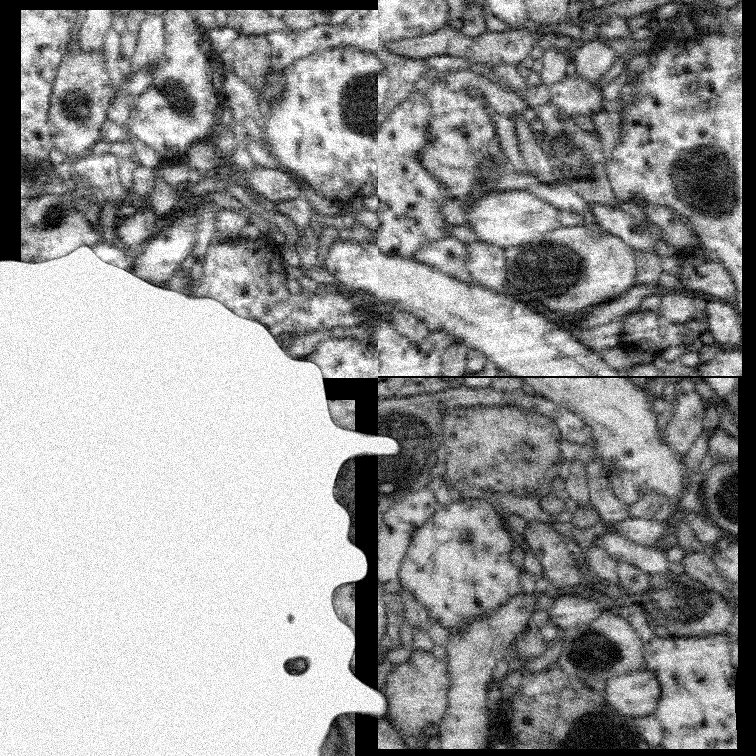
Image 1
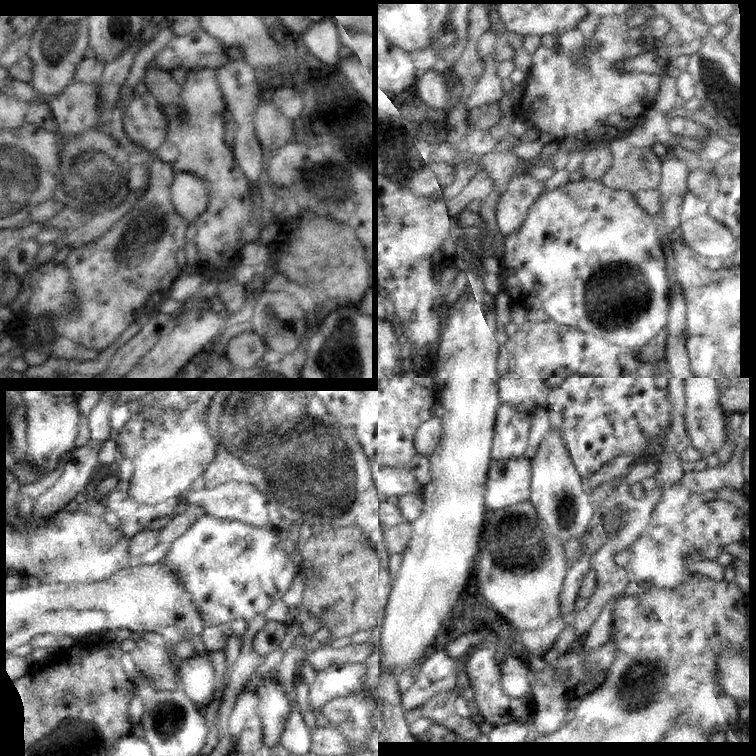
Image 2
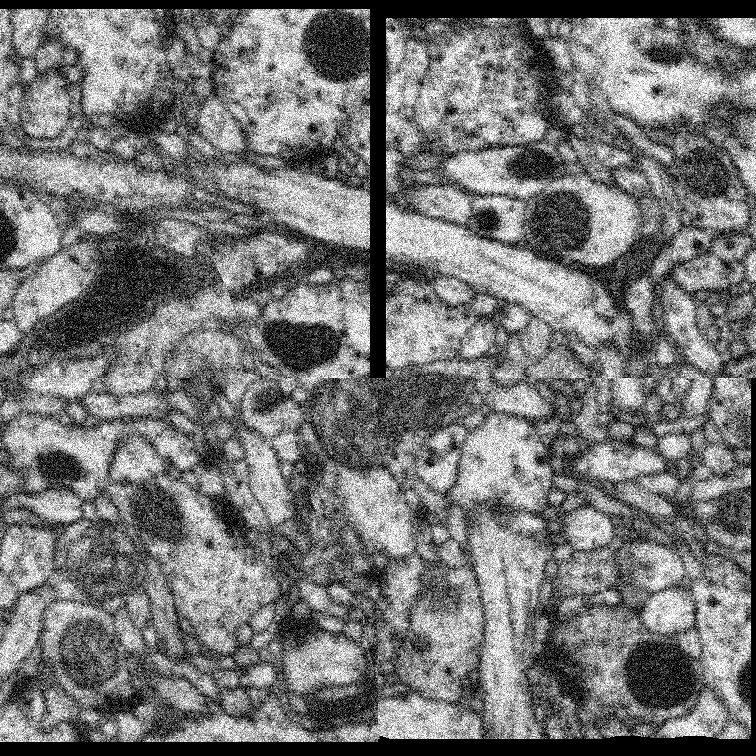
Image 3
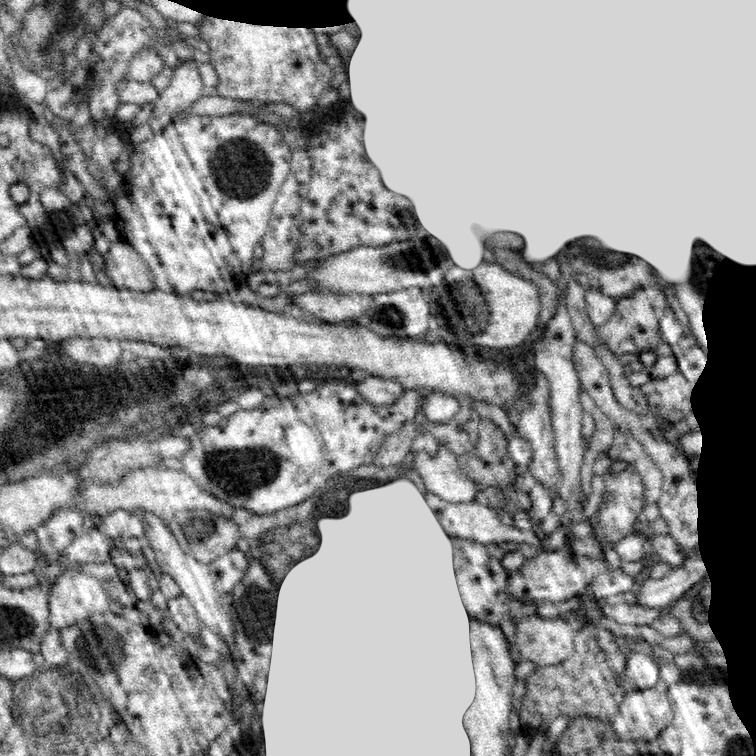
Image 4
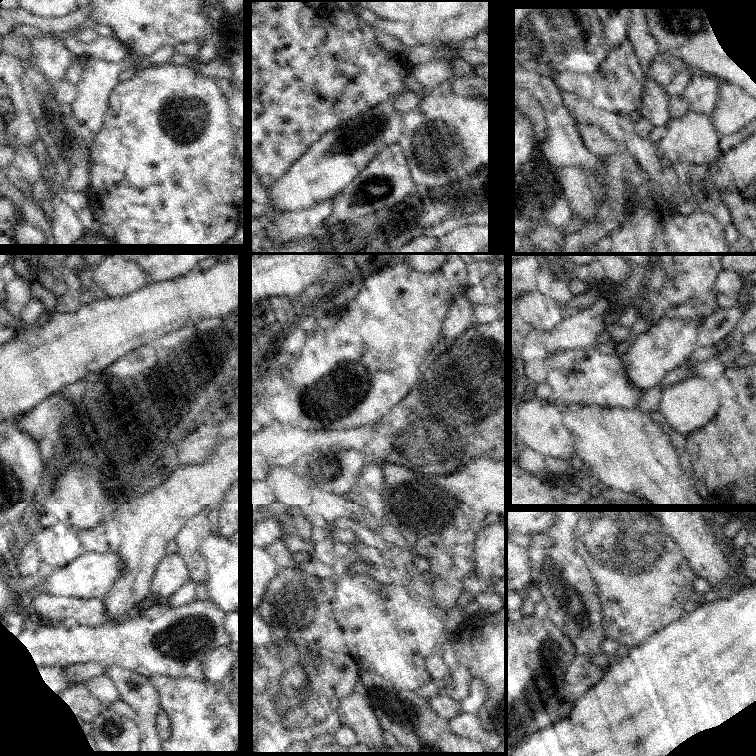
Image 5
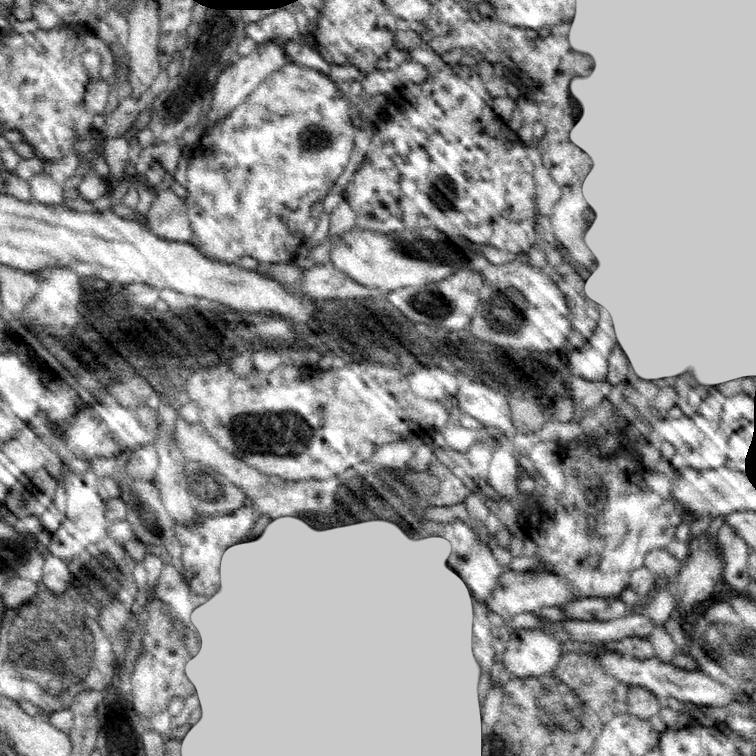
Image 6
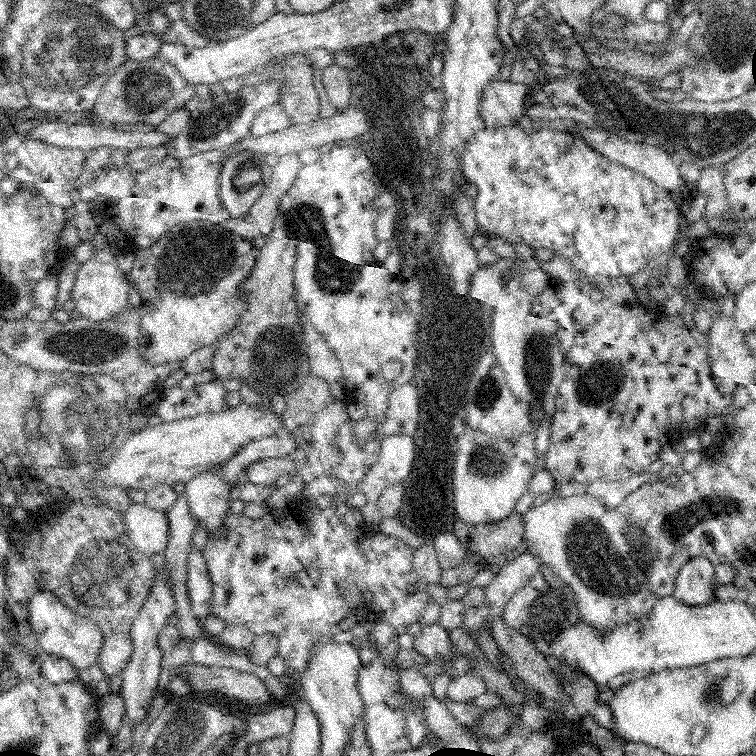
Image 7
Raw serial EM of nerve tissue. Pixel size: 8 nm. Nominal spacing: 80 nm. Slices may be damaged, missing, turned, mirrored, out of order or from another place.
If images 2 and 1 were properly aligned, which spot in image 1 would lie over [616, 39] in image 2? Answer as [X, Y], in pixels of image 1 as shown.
[121, 43]

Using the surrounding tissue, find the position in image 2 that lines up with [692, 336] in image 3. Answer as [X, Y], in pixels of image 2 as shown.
[427, 687]

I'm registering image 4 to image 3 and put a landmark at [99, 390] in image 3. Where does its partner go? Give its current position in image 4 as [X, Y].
[34, 542]

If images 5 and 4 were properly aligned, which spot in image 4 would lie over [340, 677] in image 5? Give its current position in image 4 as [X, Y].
[105, 725]

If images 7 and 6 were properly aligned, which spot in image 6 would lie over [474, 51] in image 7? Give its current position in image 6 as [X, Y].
[105, 241]

